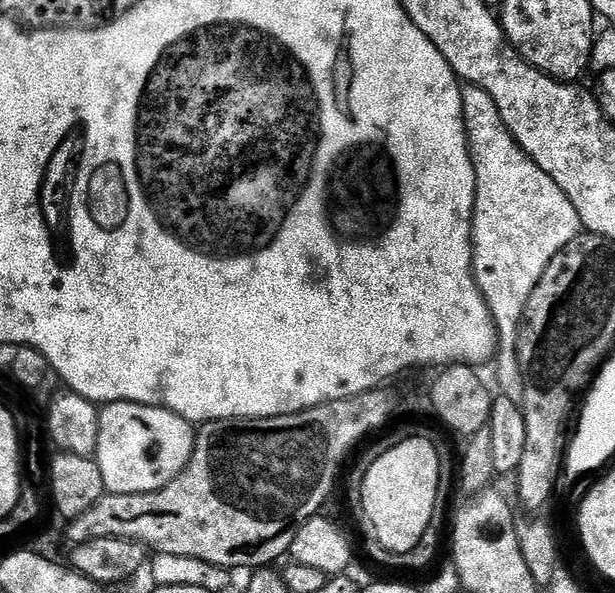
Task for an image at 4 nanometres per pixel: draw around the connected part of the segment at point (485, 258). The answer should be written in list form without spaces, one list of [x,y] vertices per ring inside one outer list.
[[[470,88],[464,92],[462,106],[469,122],[470,146],[474,151],[482,177],[483,195],[484,198],[485,195],[487,197],[490,211],[490,215],[485,219],[486,228],[482,235],[480,232],[477,246],[474,248],[476,261],[474,275],[488,301],[498,332],[503,335],[517,330],[520,332],[526,324],[532,301],[542,286],[541,281],[545,277],[548,278],[549,269],[554,262],[554,265],[558,262],[562,253],[579,239],[575,231],[584,230],[583,213],[569,193],[561,195],[565,188],[555,175],[541,165],[533,169],[537,161],[517,142],[516,136],[510,130],[508,132],[503,129],[501,121],[503,115],[492,95],[481,88]]]

